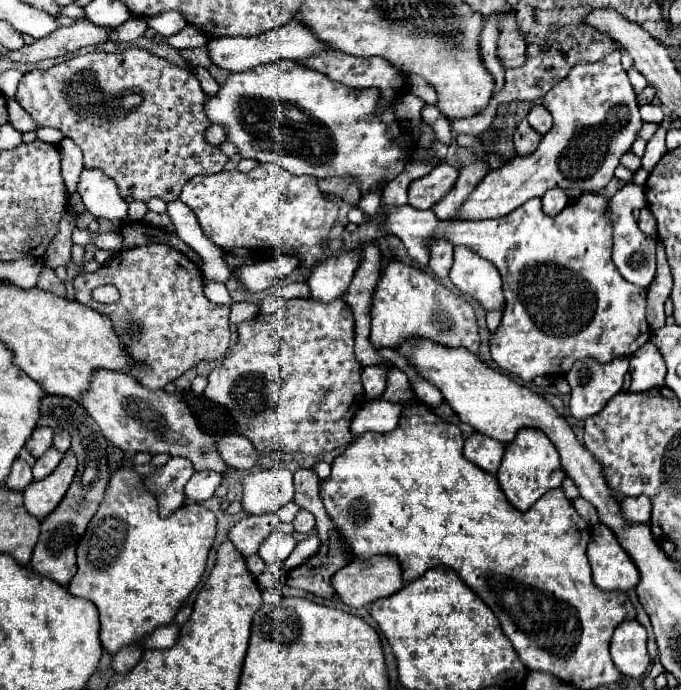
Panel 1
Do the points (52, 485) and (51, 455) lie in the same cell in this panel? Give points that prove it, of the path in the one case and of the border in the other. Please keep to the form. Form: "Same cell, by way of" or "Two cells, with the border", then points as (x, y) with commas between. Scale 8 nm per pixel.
Two cells, with the border (34, 481), (43, 480), (43, 478), (52, 474), (63, 459), (64, 453)

